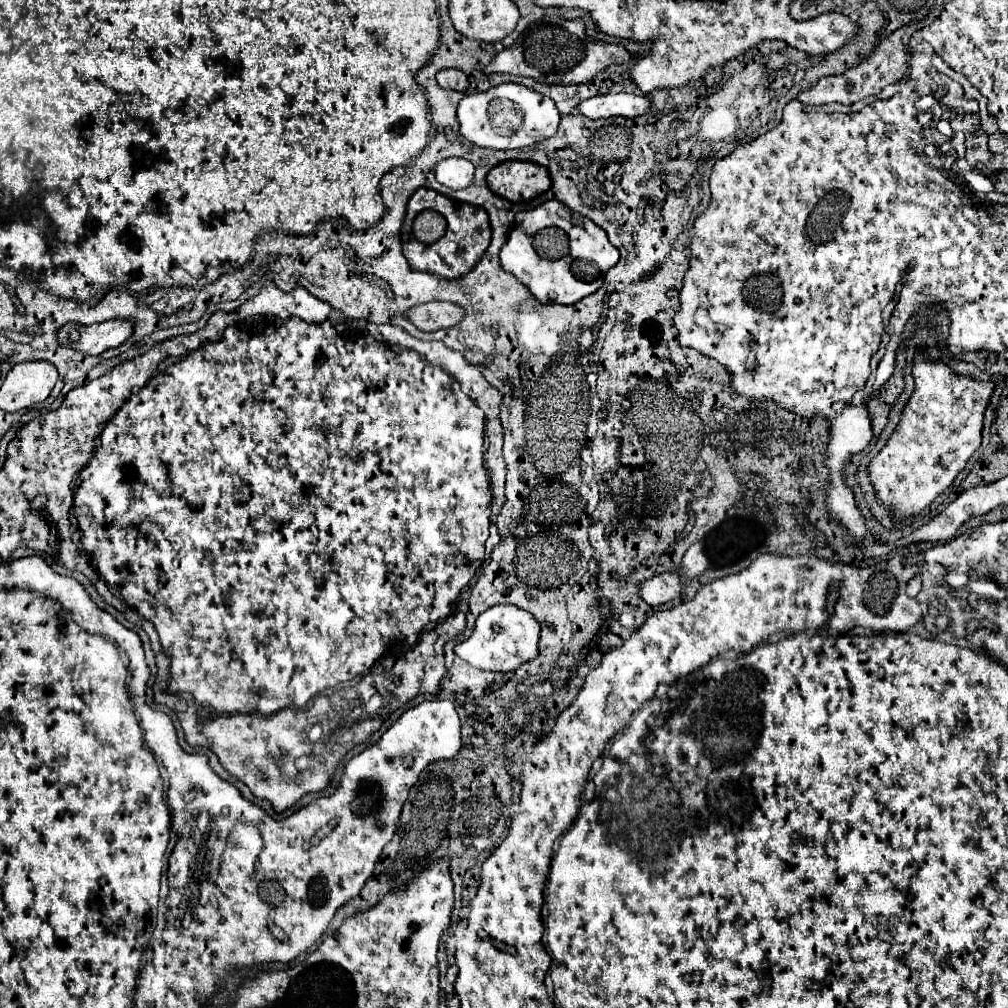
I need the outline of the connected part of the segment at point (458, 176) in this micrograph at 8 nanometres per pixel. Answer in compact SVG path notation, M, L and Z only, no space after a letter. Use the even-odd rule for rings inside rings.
M449 157L439 161L435 175L437 181L451 187L451 189L465 189L467 185L471 185L473 181L473 163L467 159L459 159L459 157Z

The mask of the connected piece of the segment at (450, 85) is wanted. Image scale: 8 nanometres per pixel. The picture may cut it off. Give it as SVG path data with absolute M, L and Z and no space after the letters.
M443 69L437 73L437 83L443 89L455 89L455 91L467 91L467 77L459 69Z

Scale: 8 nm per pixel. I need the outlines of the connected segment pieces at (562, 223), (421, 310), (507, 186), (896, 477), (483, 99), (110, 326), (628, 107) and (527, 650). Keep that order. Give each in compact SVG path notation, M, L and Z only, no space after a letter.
M545 201L535 209L519 211L519 219L501 247L501 267L529 287L539 303L571 305L595 293L605 273L619 261L619 251L591 219L571 211L561 201Z
M423 303L415 305L405 313L405 317L421 331L437 331L443 327L453 327L463 319L463 311L451 303Z
M503 161L487 175L489 189L507 201L521 203L545 193L551 185L547 169L527 161Z
M921 353L913 365L915 393L887 445L871 459L869 475L877 497L893 507L897 519L921 513L941 495L981 445L983 413L993 393L991 381L955 375L943 363L931 363Z
M503 83L485 93L465 95L459 101L457 119L461 125L461 135L465 139L469 139L477 147L505 151L531 147L535 143L541 143L543 139L549 139L557 133L561 117L549 97L519 83Z
M109 319L95 325L67 323L59 331L59 343L87 355L99 355L111 347L123 345L133 335L133 321Z
M607 93L595 95L577 105L577 113L589 119L607 119L607 117L637 117L647 111L647 97L629 95L629 93Z
M493 605L491 609L483 611L483 617L477 617L473 635L469 639L465 639L463 643L457 643L453 651L463 661L467 661L469 665L473 665L477 669L483 669L483 671L513 671L521 663L525 663L529 659L535 659L539 655L537 643L539 643L539 623L535 621L535 617L529 611L519 609L515 605Z

